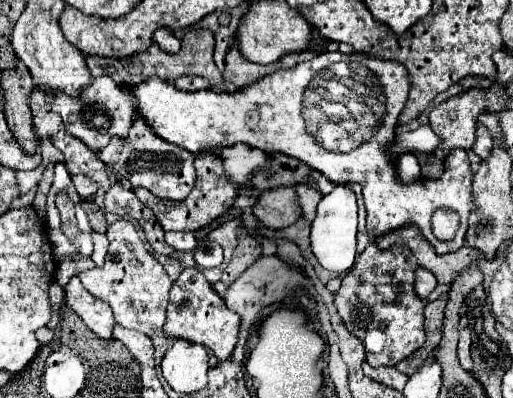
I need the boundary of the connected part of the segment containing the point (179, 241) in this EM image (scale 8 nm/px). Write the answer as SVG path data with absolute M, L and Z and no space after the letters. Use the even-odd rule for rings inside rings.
M166 232L166 242L178 252L190 252L196 248L196 238L192 232Z

